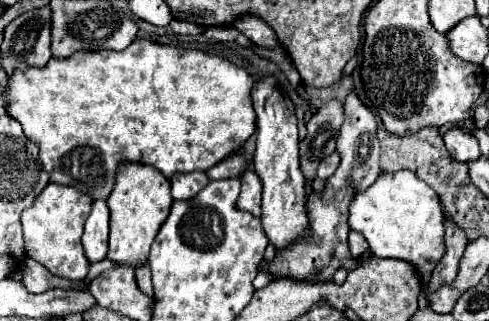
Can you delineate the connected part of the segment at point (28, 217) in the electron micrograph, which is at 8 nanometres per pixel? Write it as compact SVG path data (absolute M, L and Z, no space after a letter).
M49 184L41 196L33 202L31 210L25 210L21 214L21 226L23 226L23 238L25 238L25 254L39 264L43 264L51 274L69 278L69 280L81 280L89 272L89 260L85 258L83 246L81 246L81 234L83 224L91 212L93 198L71 188L71 186L59 186Z

